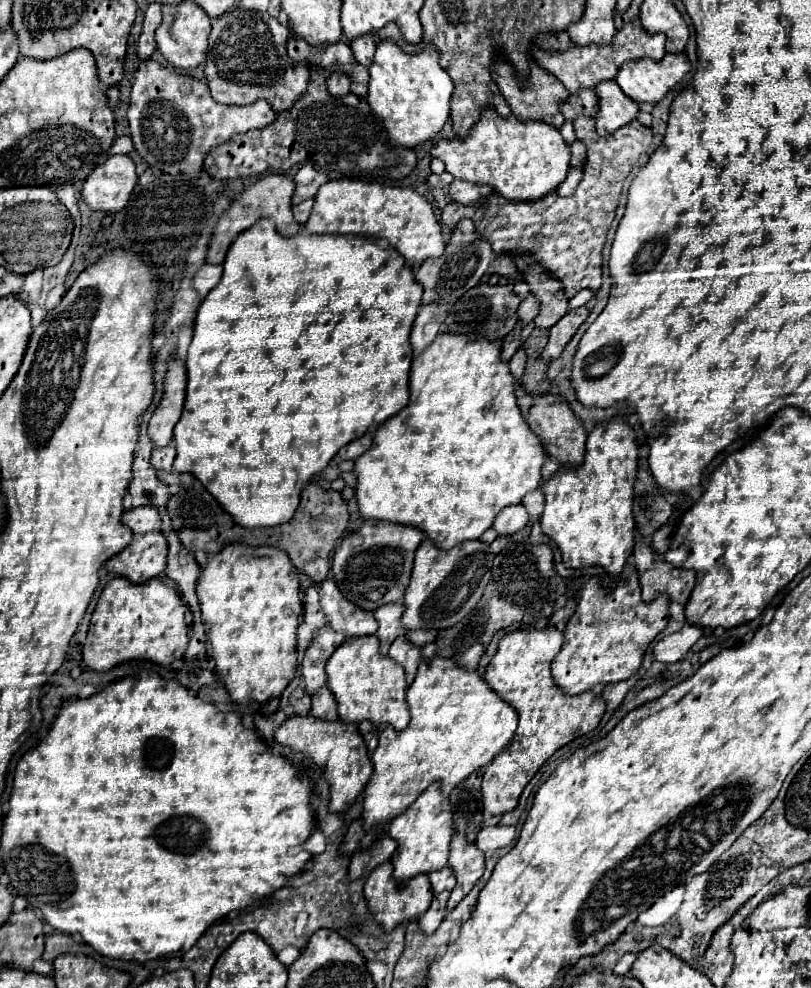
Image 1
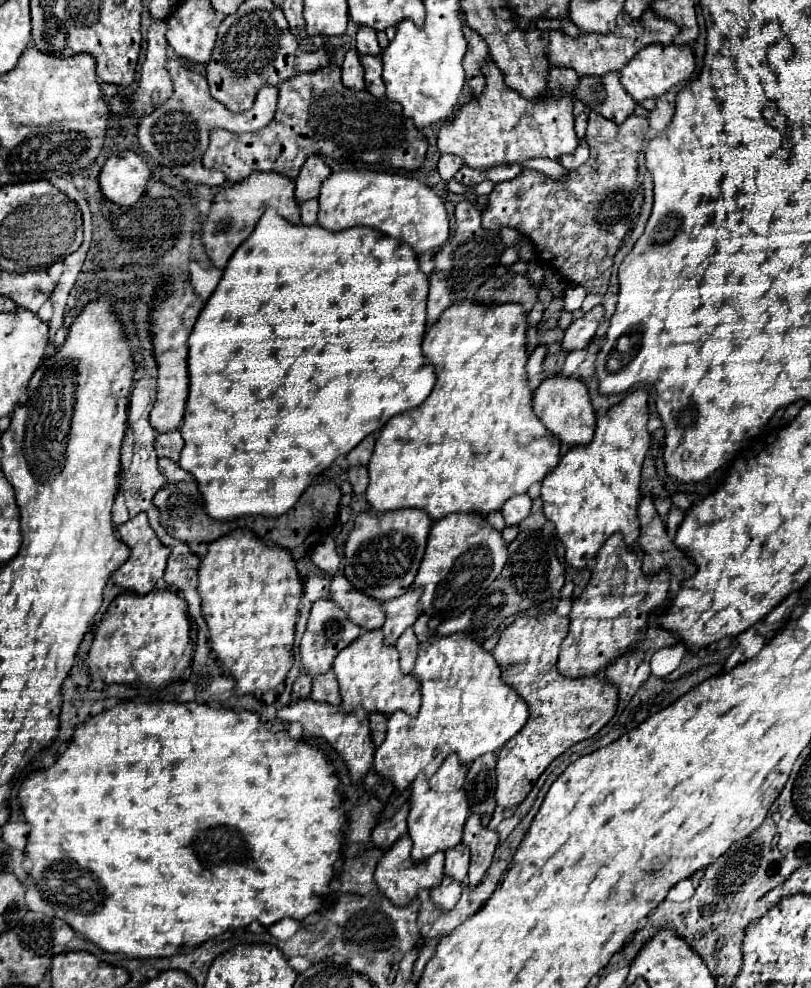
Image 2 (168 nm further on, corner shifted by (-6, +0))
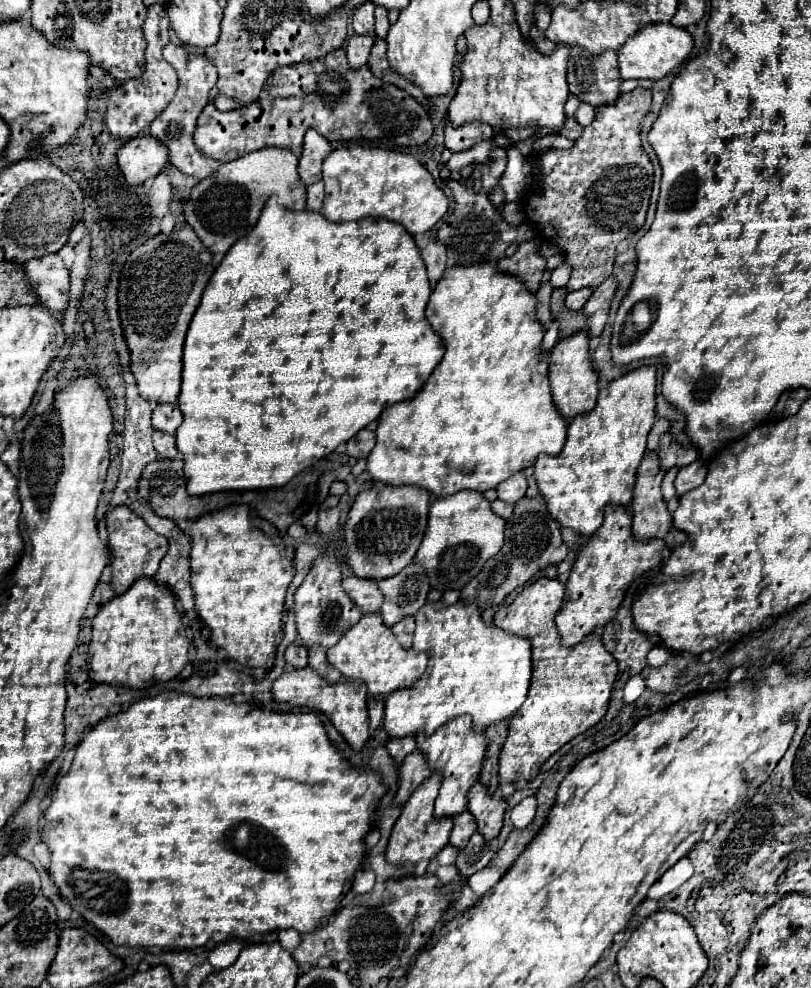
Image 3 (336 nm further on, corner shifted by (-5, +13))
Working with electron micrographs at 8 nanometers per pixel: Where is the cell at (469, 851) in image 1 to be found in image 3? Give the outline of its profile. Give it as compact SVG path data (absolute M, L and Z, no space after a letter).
M476 782L468 792L468 810L478 822L478 832L484 834L484 838L488 840L500 834L506 806L506 798L496 798L494 794L488 794L480 782Z

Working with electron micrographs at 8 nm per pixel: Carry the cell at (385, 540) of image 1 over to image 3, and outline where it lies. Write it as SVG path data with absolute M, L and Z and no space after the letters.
M372 486L362 490L344 524L348 566L356 576L382 580L408 566L422 542L428 520L430 494L420 486Z

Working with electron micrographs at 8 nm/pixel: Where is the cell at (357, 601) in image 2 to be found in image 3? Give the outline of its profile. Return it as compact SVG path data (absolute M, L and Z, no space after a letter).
M348 576L342 582L344 590L348 592L350 600L366 614L366 612L378 612L382 606L382 594L376 586L374 580L358 578L358 576Z

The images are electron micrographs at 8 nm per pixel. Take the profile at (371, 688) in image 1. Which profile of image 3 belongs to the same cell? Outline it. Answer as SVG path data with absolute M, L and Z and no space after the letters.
M380 612L364 614L356 626L346 630L336 646L328 648L328 662L342 672L344 678L360 678L368 686L368 694L390 694L398 688L404 688L416 682L428 662L426 652L414 652L412 648L404 648L392 630L382 622Z

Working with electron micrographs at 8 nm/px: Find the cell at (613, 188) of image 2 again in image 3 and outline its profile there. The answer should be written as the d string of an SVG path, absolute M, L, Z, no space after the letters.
M636 88L630 94L622 94L610 106L598 106L596 116L590 126L582 130L582 136L570 150L546 150L536 156L540 164L538 178L542 180L540 192L534 192L526 200L526 214L536 230L548 240L560 246L566 254L566 262L572 266L572 278L566 286L568 292L580 290L584 286L600 286L610 274L616 260L616 246L630 234L638 232L646 222L646 212L650 206L654 168L641 141L642 119L650 110L652 94L650 90Z

